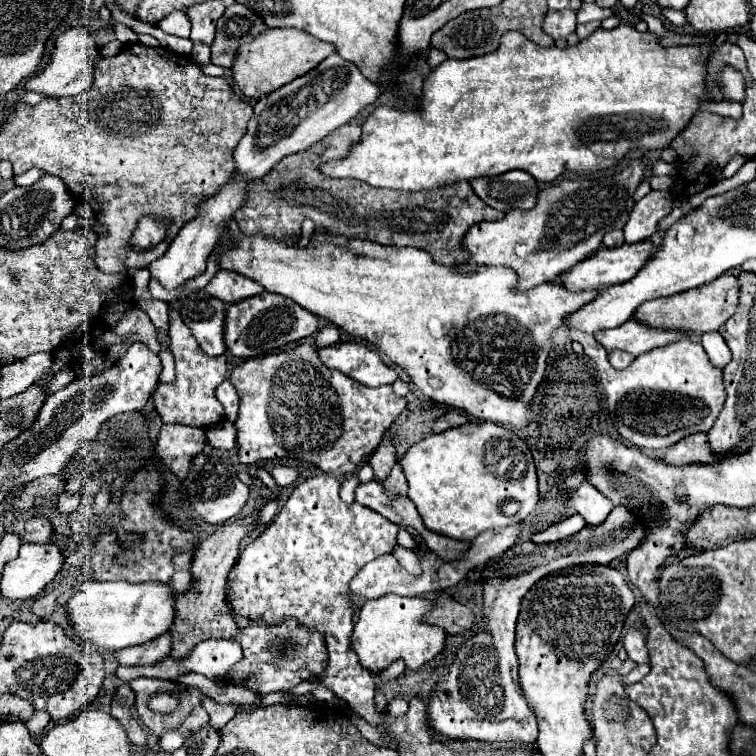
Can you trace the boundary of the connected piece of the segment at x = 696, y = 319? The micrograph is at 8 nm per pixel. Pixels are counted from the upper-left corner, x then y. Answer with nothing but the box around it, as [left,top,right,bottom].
[634,274,740,336]

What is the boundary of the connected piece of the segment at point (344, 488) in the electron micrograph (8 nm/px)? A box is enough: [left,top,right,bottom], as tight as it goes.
[340,476,360,504]

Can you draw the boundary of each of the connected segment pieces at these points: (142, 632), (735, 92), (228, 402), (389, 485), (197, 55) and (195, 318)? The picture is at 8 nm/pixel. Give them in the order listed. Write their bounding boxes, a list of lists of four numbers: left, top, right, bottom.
[[64,582,174,650],[718,66,744,102],[214,380,238,422],[384,464,408,496],[192,44,210,64],[180,290,226,356]]

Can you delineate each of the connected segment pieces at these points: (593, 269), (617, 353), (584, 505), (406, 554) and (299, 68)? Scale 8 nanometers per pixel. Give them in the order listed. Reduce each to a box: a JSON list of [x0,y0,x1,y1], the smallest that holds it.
[[558,242,658,292],[608,350,634,370],[572,482,614,526],[394,546,422,576],[232,28,336,100]]

